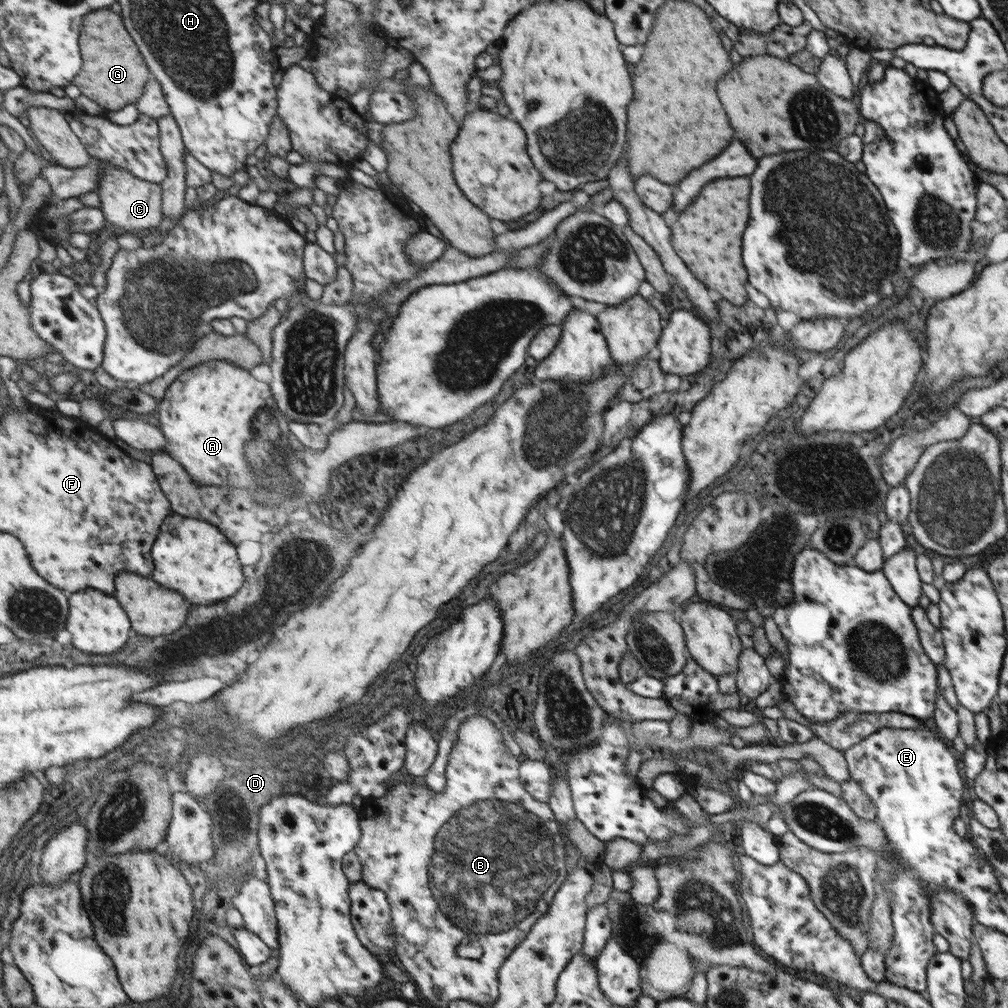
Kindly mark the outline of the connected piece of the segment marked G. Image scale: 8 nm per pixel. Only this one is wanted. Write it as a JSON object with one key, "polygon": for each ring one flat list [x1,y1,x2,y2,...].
{"polygon":[[101,10,85,16,85,28,81,27,81,50,85,56,85,68,74,84,83,94,91,96,109,111,121,110,143,96,151,72,119,14,113,10]]}

